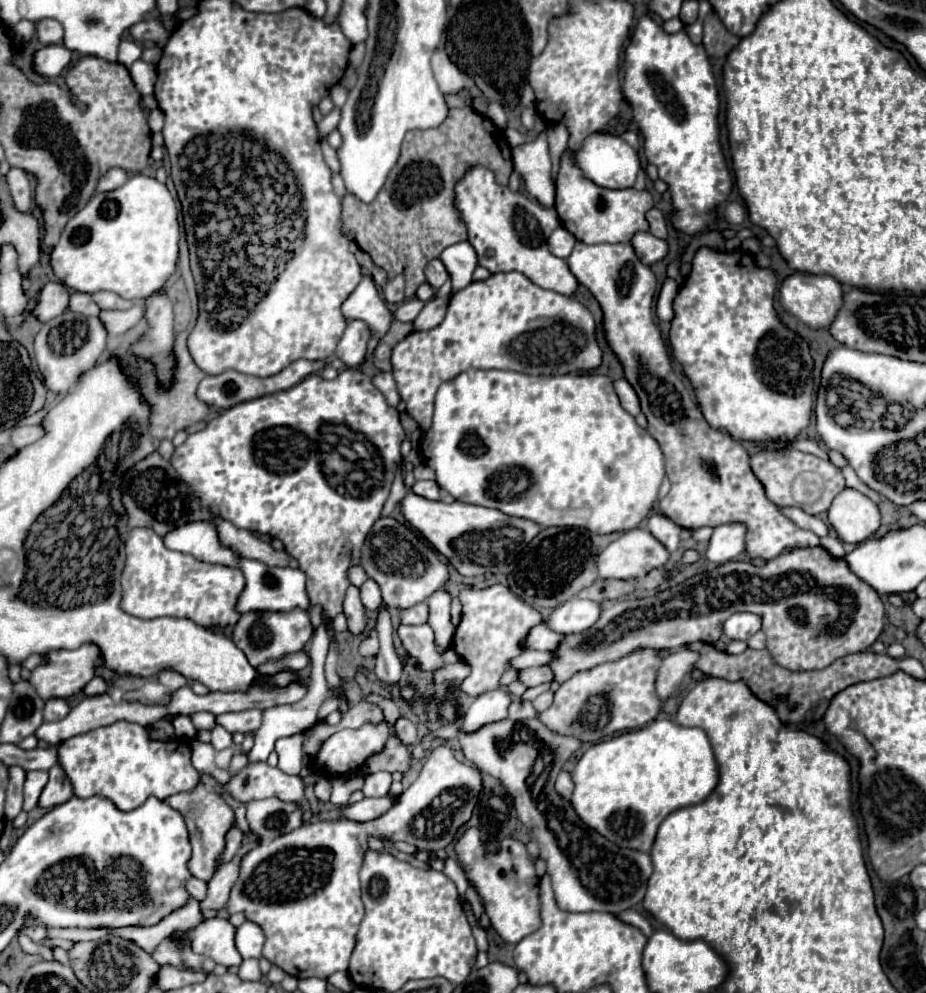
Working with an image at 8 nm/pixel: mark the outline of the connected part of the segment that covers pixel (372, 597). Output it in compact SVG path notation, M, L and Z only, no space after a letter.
M371 578L365 580L365 584L361 586L361 602L367 610L381 610L383 608L381 590L379 590L377 582L373 582Z

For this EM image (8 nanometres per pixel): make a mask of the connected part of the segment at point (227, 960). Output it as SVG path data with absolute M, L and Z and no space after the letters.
M211 918L201 922L191 938L191 950L215 960L223 966L239 966L241 956L233 942L235 928L221 918Z

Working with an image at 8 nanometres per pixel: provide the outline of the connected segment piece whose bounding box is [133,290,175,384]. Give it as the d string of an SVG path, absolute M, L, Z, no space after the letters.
M163 290L145 298L145 318L151 328L145 340L133 346L133 352L155 362L159 378L169 382L169 350L173 348L173 302Z

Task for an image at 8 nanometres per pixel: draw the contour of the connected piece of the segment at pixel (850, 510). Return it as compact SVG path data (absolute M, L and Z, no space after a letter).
M845 486L831 502L829 522L841 542L859 544L879 530L881 514L871 498Z

